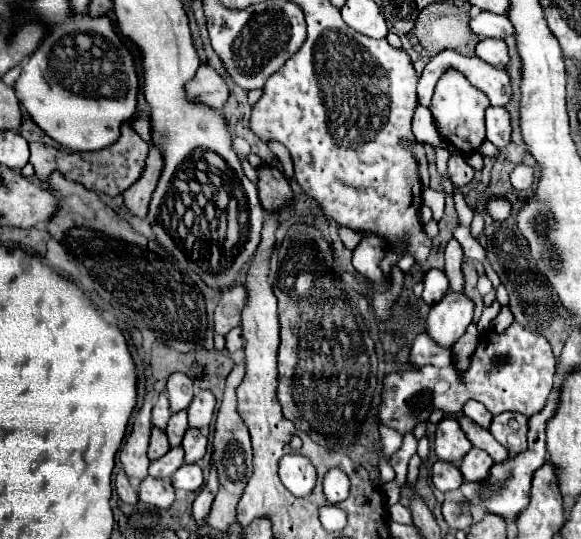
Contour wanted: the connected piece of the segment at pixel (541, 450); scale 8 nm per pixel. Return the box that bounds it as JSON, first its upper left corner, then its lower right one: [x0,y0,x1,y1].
[461,400,557,522]

